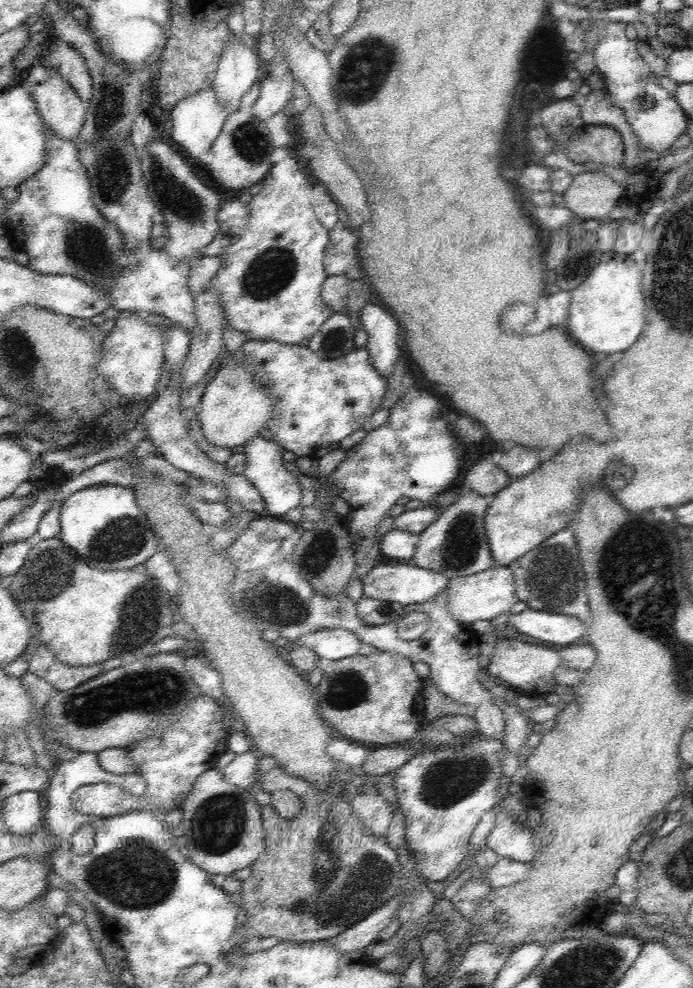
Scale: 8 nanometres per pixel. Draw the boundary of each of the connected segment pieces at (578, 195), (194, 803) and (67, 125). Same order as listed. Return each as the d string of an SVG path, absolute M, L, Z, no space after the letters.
M604 170L575 175L572 184L563 192L565 207L582 220L607 220L616 206L623 205L623 197L620 183Z
M209 768L200 775L188 796L184 799L181 811L183 812L179 827L184 832L180 845L188 848L188 858L204 872L216 876L230 877L239 869L251 868L252 864L264 851L263 809L257 804L256 794L251 789L243 789L223 779L222 770Z
M42 57L33 65L24 84L29 87L38 114L52 133L63 140L73 140L80 134L89 104L76 94L76 91L60 76L58 71L48 66L46 57Z

